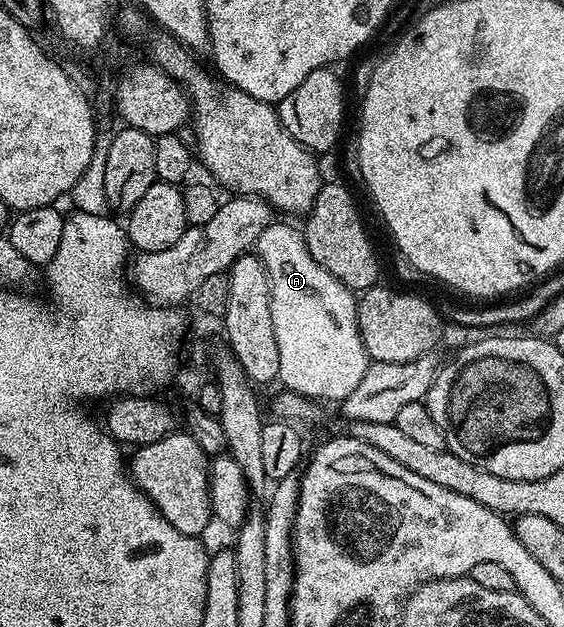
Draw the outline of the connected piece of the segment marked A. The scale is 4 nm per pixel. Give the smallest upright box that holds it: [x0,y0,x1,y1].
[254,223,370,403]

